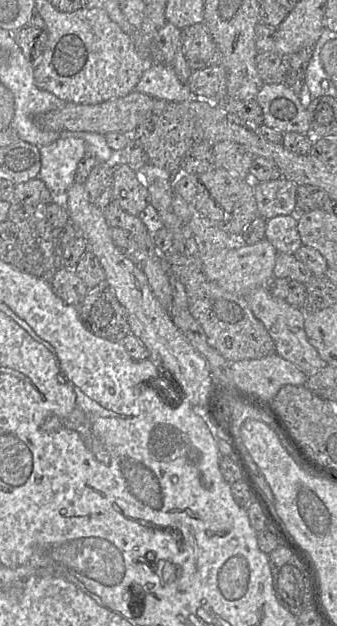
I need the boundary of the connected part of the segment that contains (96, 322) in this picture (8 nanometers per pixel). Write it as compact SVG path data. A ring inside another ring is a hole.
M105 280L88 289L76 310L83 326L97 337L122 342L131 333L127 312Z

